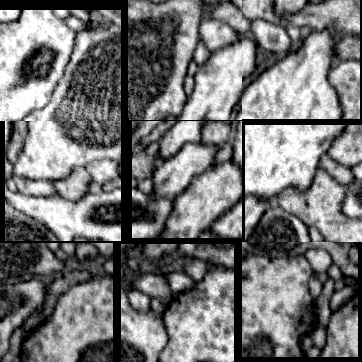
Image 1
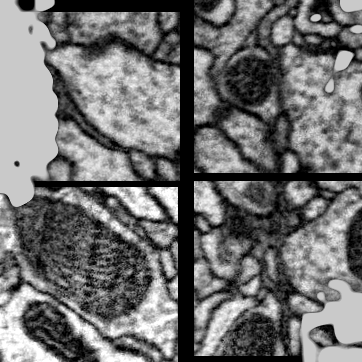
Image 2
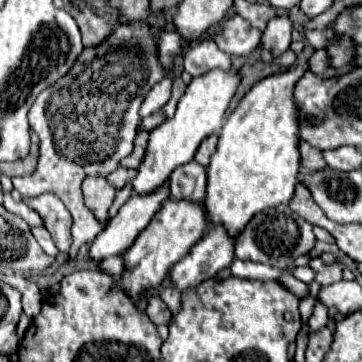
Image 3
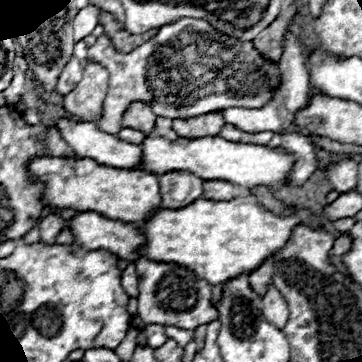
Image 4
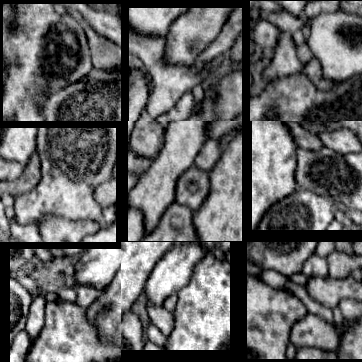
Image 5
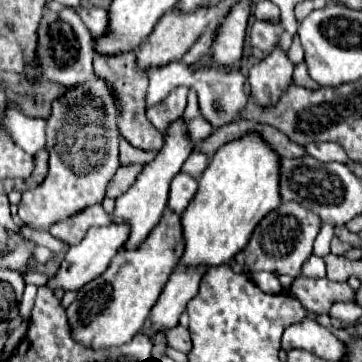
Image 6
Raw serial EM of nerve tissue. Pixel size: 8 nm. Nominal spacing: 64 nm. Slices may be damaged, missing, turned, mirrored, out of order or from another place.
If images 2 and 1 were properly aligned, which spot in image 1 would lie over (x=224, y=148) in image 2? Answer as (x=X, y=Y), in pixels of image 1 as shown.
(x=216, y=207)

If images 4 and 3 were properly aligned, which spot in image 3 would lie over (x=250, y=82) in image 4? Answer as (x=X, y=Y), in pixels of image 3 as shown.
(x=123, y=75)

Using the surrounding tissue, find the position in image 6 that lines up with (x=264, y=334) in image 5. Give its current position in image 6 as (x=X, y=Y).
(x=259, y=338)

